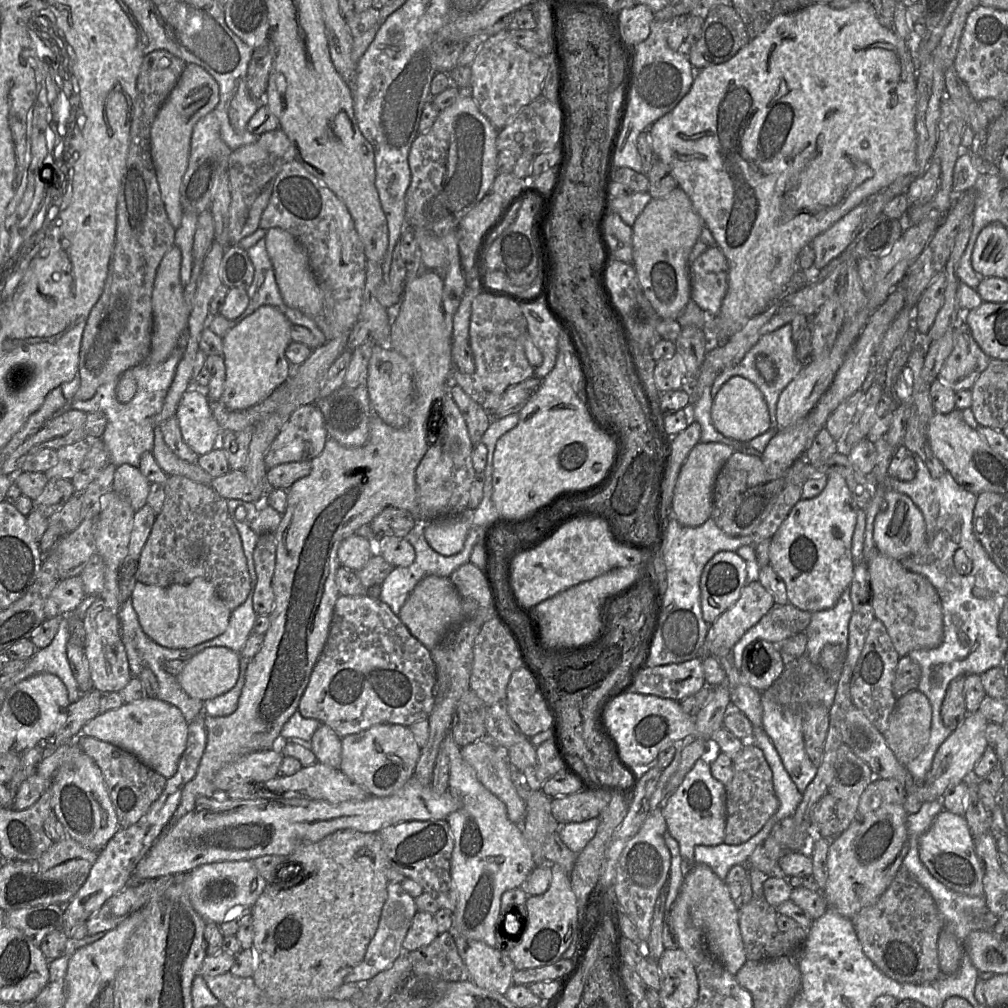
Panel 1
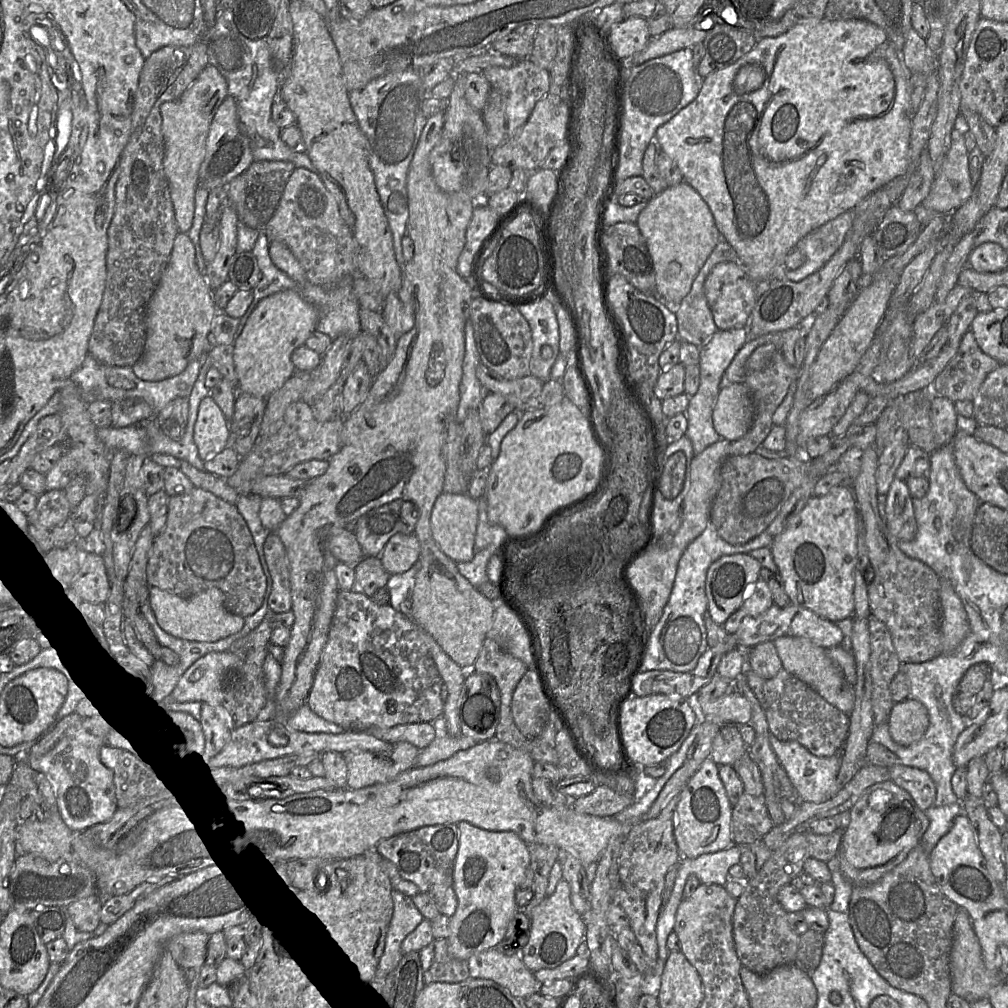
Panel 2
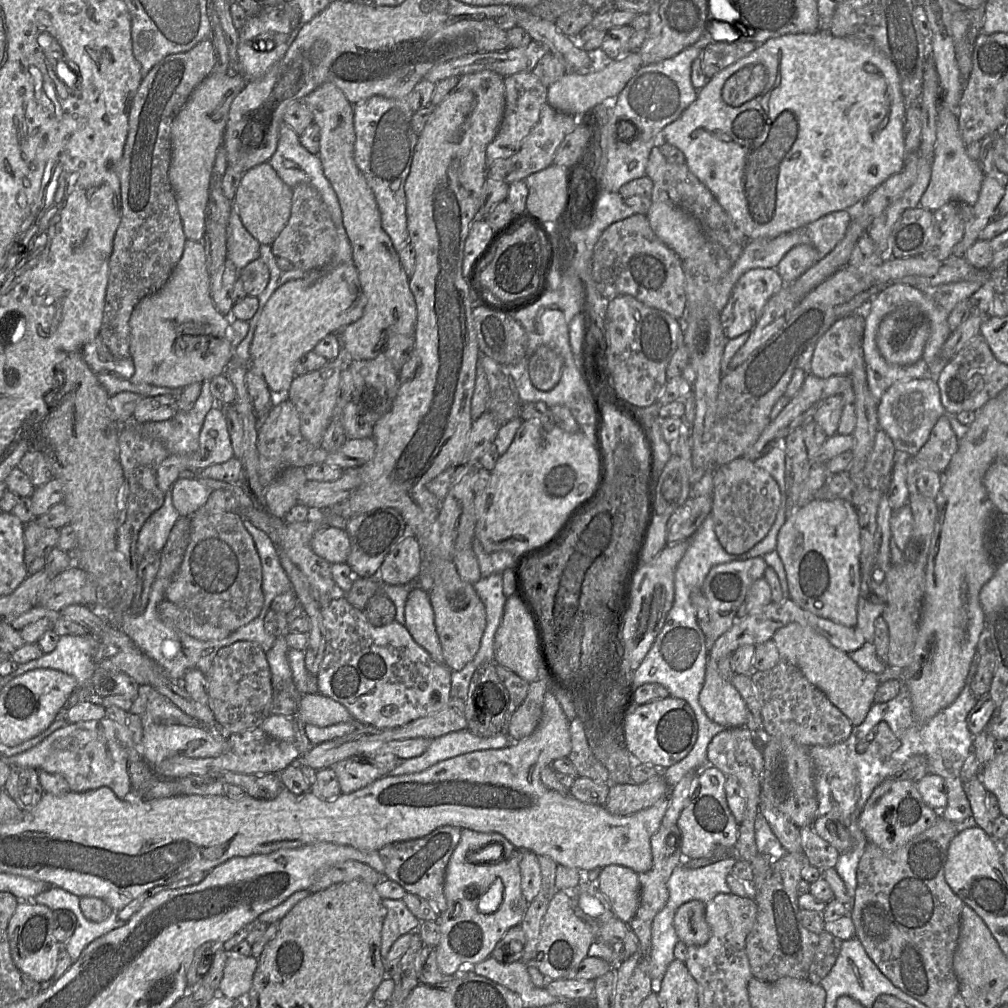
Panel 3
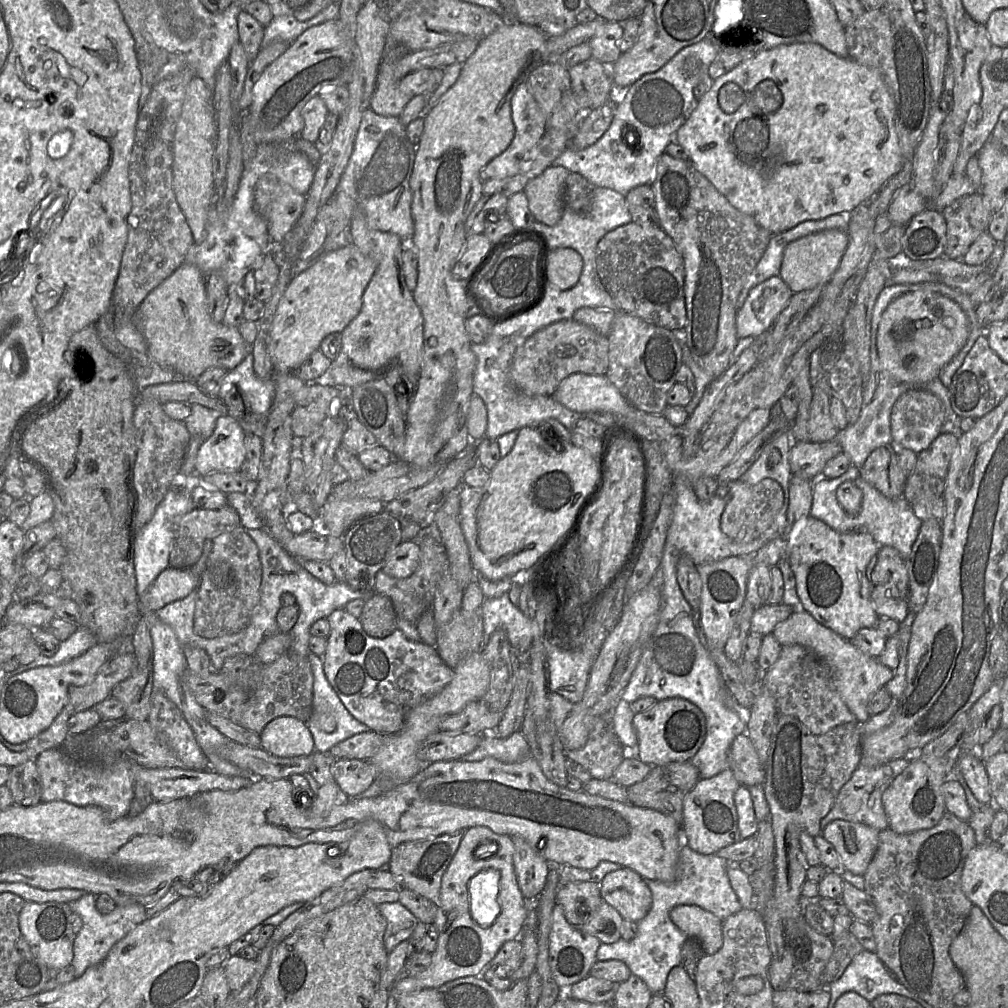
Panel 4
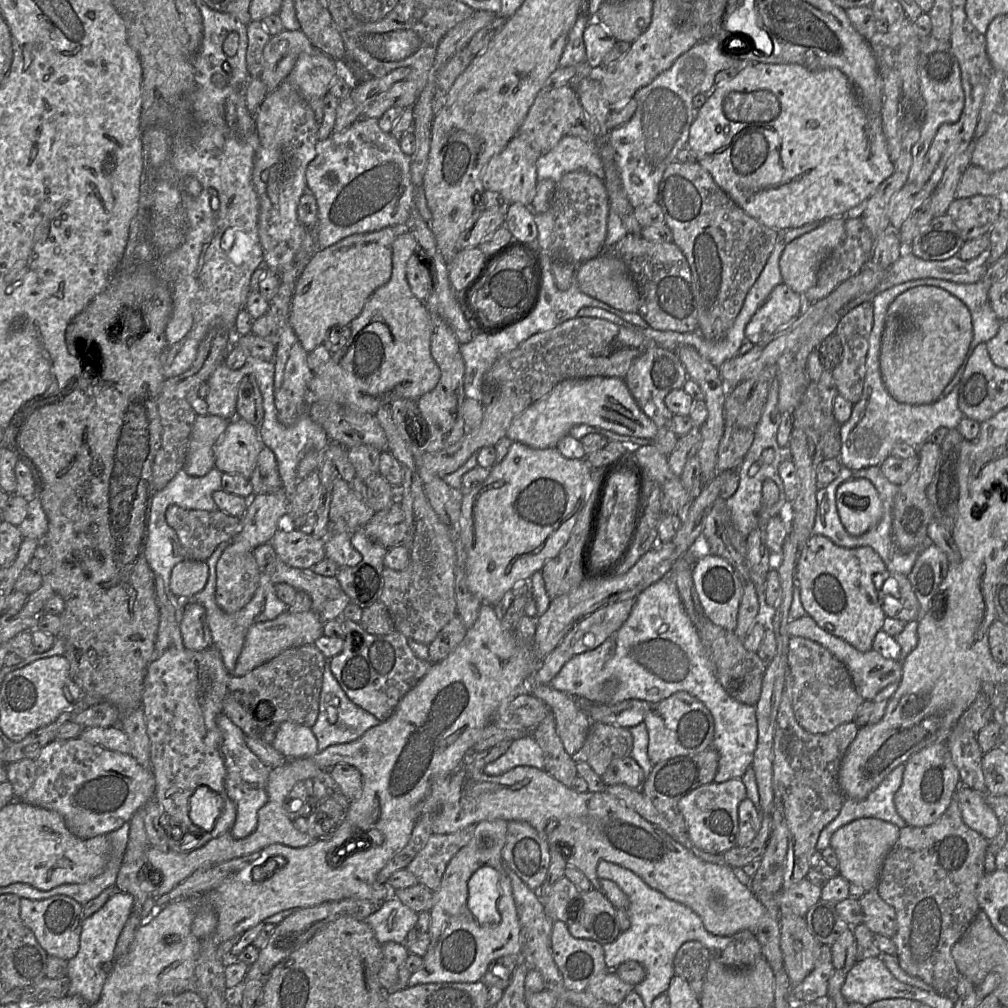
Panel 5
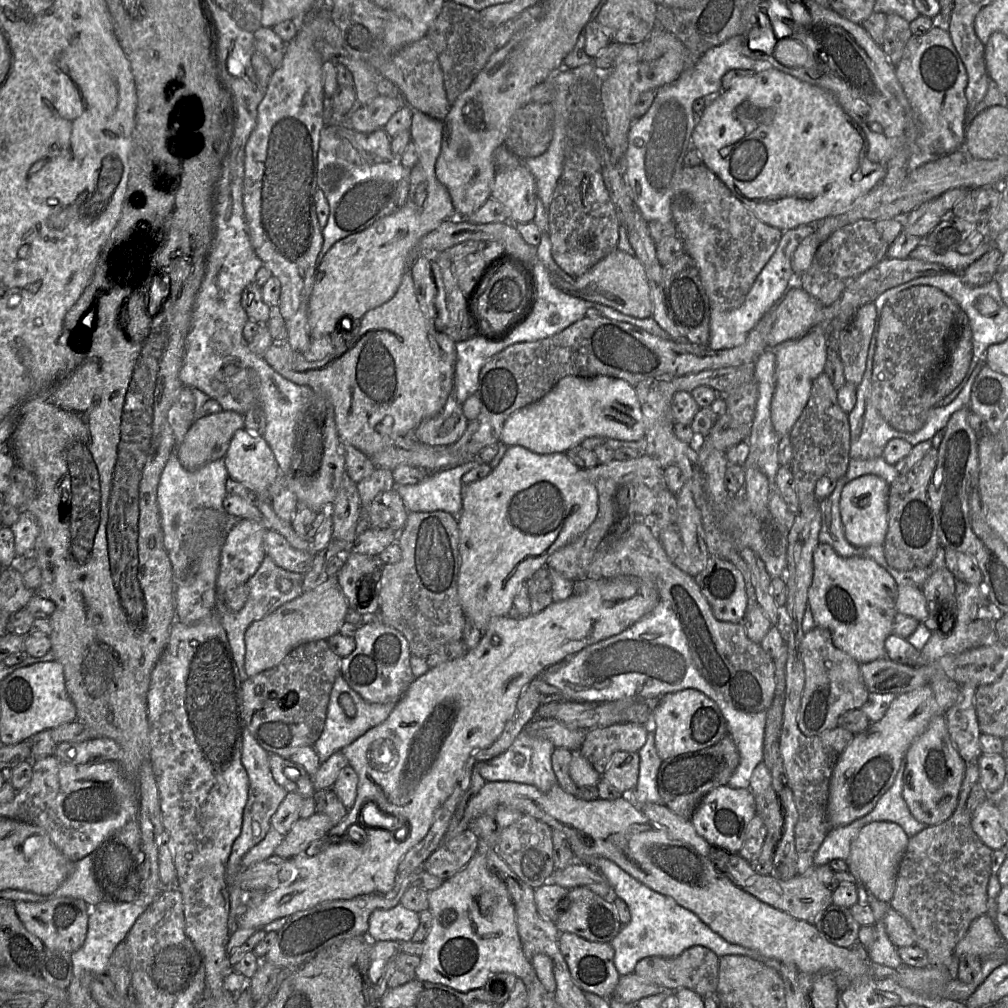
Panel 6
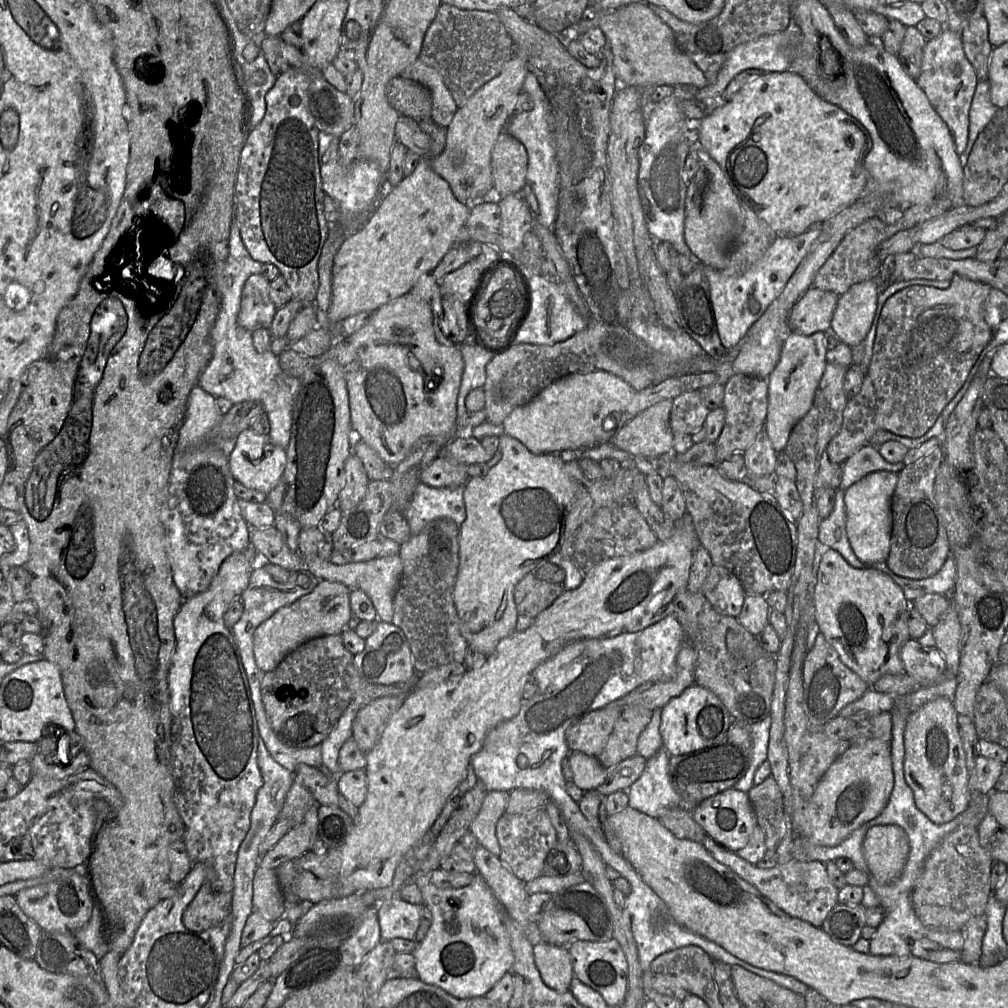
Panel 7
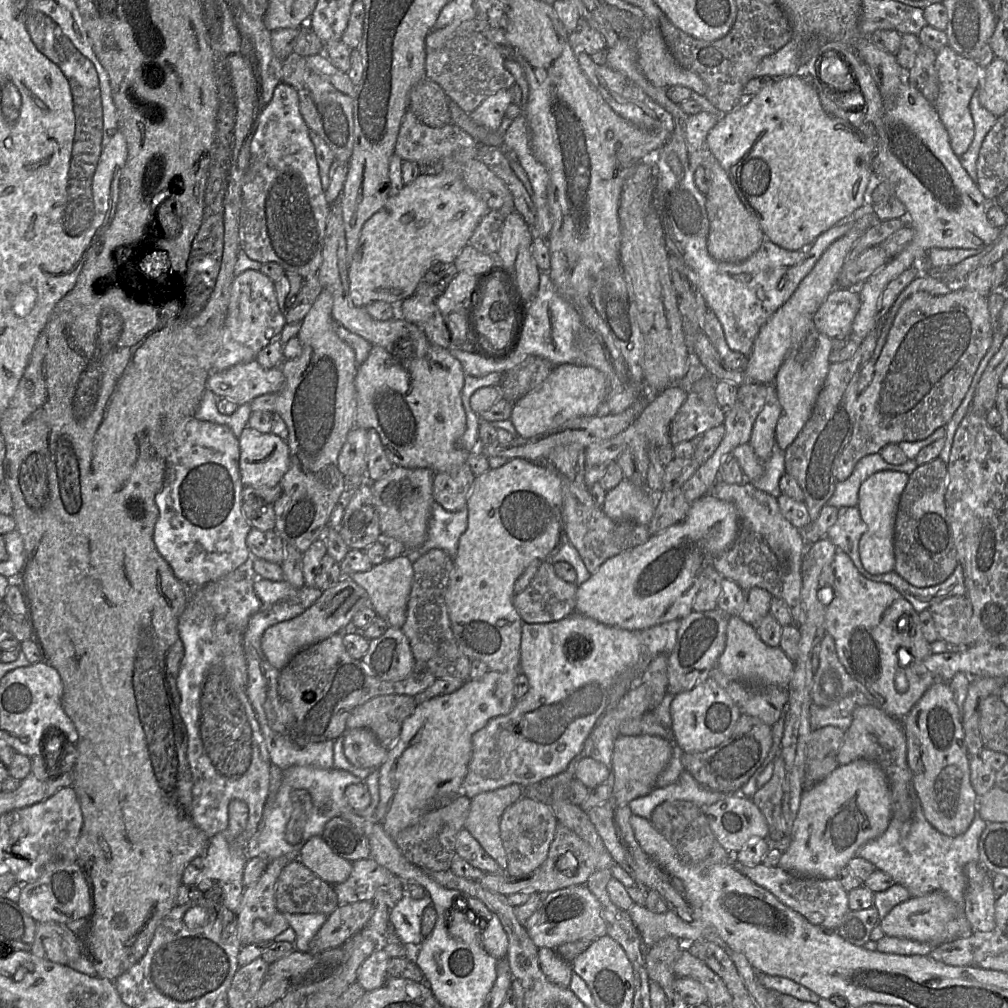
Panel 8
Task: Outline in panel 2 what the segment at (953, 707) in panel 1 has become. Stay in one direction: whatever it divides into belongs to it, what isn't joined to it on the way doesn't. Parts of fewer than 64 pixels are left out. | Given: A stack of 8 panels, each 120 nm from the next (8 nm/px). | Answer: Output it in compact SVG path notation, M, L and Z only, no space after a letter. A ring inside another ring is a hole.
M976 663L969 667L953 694L952 703L958 714L966 715L970 707L975 703L977 695L991 677L992 669L987 663Z

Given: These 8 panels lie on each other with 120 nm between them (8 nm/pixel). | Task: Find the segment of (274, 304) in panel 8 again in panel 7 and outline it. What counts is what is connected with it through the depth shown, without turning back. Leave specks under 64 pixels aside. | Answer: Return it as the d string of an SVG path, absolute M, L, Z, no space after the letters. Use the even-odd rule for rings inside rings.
M261 273L250 276L243 287L238 323L254 331L269 328L277 307L270 298L270 281Z

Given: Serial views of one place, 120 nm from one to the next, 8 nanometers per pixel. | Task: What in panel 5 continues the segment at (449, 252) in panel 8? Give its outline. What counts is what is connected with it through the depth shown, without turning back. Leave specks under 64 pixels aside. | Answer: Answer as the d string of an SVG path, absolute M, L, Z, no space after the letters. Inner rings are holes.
M406 224L386 227L354 234L328 248L318 249L295 283L288 315L290 325L306 352L322 345L330 329L350 325L361 314L371 295L389 282L393 242L407 231Z

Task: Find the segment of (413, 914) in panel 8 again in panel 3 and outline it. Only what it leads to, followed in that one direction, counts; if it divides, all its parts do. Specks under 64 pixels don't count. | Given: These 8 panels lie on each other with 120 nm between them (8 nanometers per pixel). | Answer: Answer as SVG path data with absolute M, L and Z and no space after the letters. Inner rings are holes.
M382 899L386 908L381 931L381 957L387 957L394 942L401 936L417 932L421 921L415 917L402 900Z

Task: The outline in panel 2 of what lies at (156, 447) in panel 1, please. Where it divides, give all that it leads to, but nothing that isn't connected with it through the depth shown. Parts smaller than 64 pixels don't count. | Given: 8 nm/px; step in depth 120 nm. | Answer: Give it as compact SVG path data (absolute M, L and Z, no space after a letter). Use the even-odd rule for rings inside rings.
M179 460L179 467L174 468L179 469L194 487L208 491L235 506L239 495L233 488L228 486L225 479L207 471L198 470L186 461Z

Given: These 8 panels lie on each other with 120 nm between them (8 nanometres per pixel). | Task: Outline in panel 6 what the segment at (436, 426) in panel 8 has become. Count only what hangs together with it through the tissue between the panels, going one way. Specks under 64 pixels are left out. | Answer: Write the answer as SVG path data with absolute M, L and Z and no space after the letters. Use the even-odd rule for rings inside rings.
M409 269L404 273L395 296L385 304L368 311L360 320L360 329L355 338L347 342L344 346L335 348L334 353L328 357L319 361L307 361L303 353L293 350L288 343L283 342L274 342L262 356L276 372L287 380L298 385L308 386L314 393L324 396L334 408L335 424L341 441L354 446L370 457L384 450L400 437L415 437L414 431L418 425L424 419L437 415L443 409L449 395L454 389L455 364L457 359L455 347L455 342L445 333L430 328L430 324L425 318L417 300L414 281Z

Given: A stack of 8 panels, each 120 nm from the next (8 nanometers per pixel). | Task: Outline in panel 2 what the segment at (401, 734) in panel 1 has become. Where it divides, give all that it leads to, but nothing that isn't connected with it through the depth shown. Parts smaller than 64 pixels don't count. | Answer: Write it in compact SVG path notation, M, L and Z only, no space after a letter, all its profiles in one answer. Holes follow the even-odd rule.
M409 742L394 743L382 753L346 752L343 754L347 766L346 787L361 789L388 782L415 766L419 752Z

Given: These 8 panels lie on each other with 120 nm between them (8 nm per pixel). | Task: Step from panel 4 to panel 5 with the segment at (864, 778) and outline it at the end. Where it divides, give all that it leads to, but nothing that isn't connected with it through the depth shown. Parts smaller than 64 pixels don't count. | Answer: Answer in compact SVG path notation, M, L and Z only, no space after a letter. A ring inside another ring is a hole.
M904 764L895 767L865 798L846 797L838 815L820 832L816 850L821 852L830 846L832 834L841 826L857 819L878 818L899 828L908 826L897 813L894 805L894 795L901 785L904 768Z

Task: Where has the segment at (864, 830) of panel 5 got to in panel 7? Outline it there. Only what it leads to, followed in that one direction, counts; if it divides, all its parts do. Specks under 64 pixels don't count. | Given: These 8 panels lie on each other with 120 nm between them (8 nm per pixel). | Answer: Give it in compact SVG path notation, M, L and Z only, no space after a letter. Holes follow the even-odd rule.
M894 824L872 826L863 839L862 852L868 873L880 884L890 883L901 875L907 861L907 834Z

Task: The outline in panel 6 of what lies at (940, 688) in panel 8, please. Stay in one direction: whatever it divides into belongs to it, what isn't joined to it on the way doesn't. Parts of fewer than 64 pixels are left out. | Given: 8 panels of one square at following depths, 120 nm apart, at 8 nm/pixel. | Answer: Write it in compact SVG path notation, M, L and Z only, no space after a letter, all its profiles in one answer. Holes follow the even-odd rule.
M945 715L936 716L930 721L926 730L907 750L905 759L902 796L911 814L927 826L947 820L958 804L966 762L951 741Z

